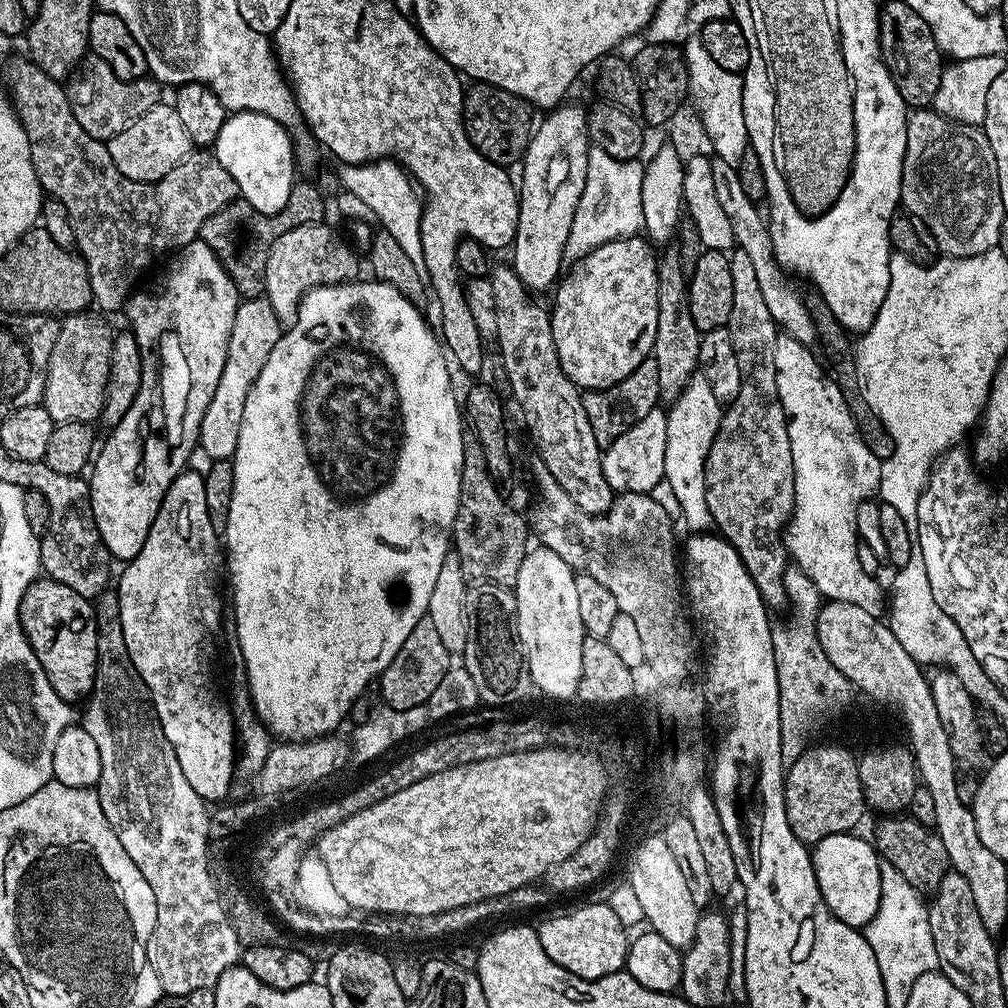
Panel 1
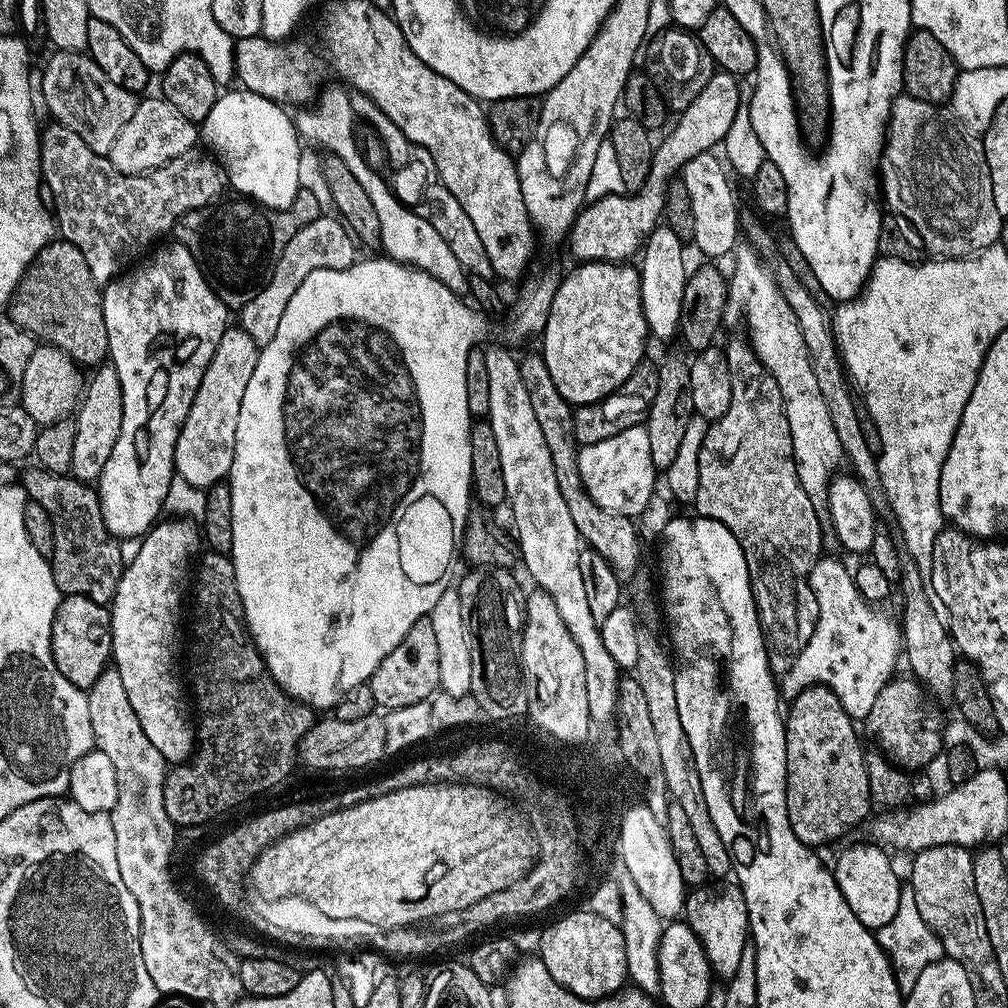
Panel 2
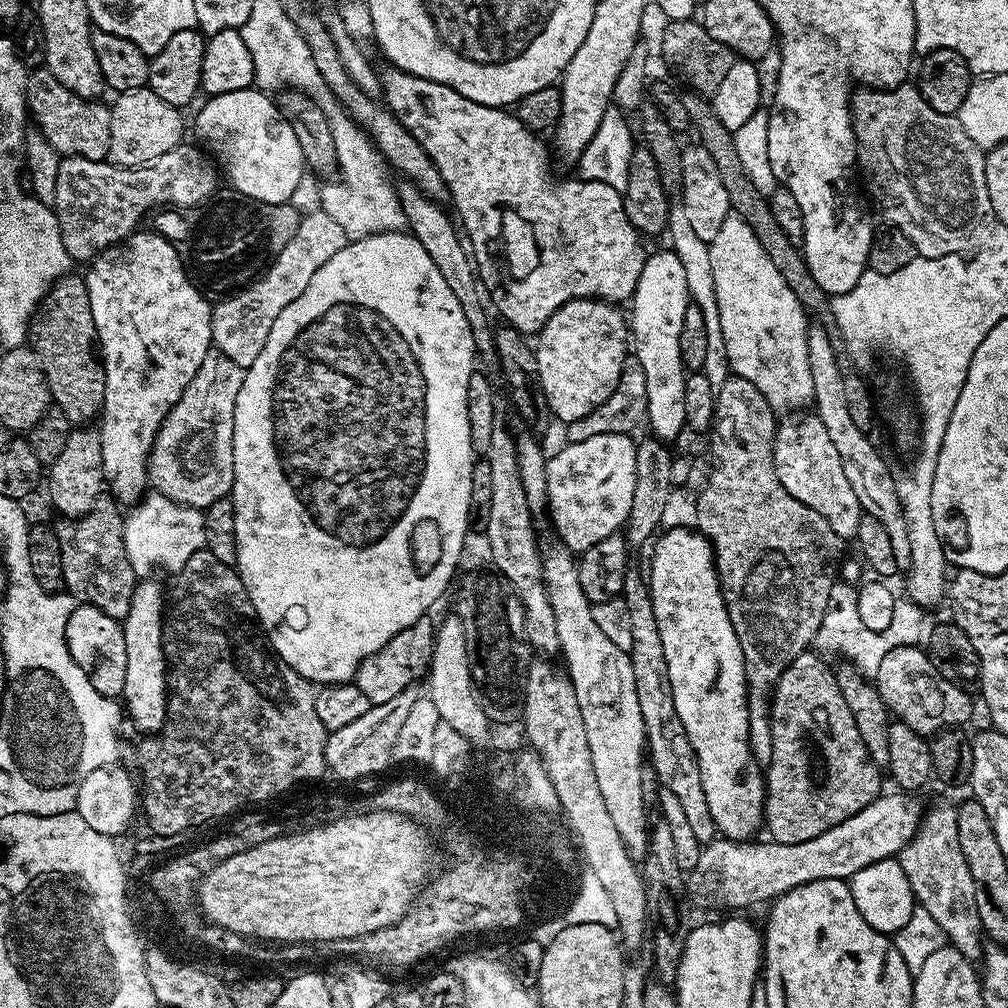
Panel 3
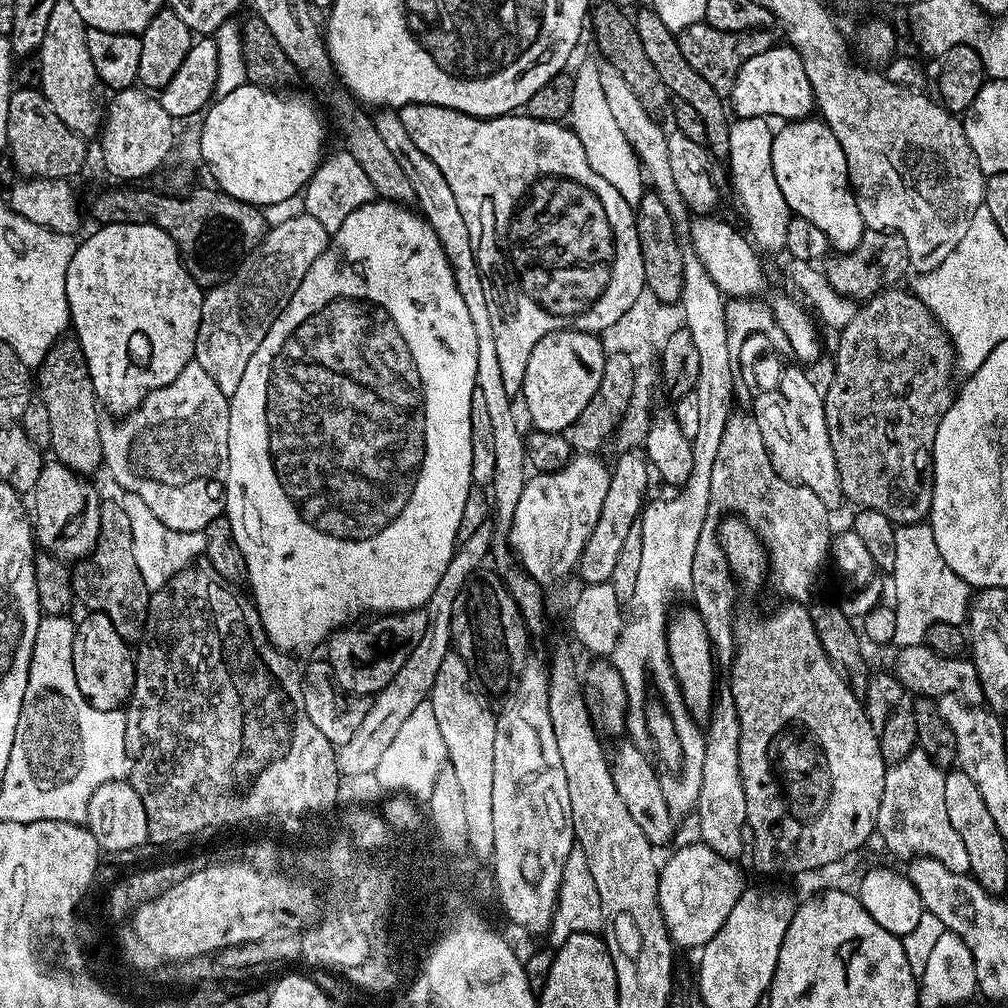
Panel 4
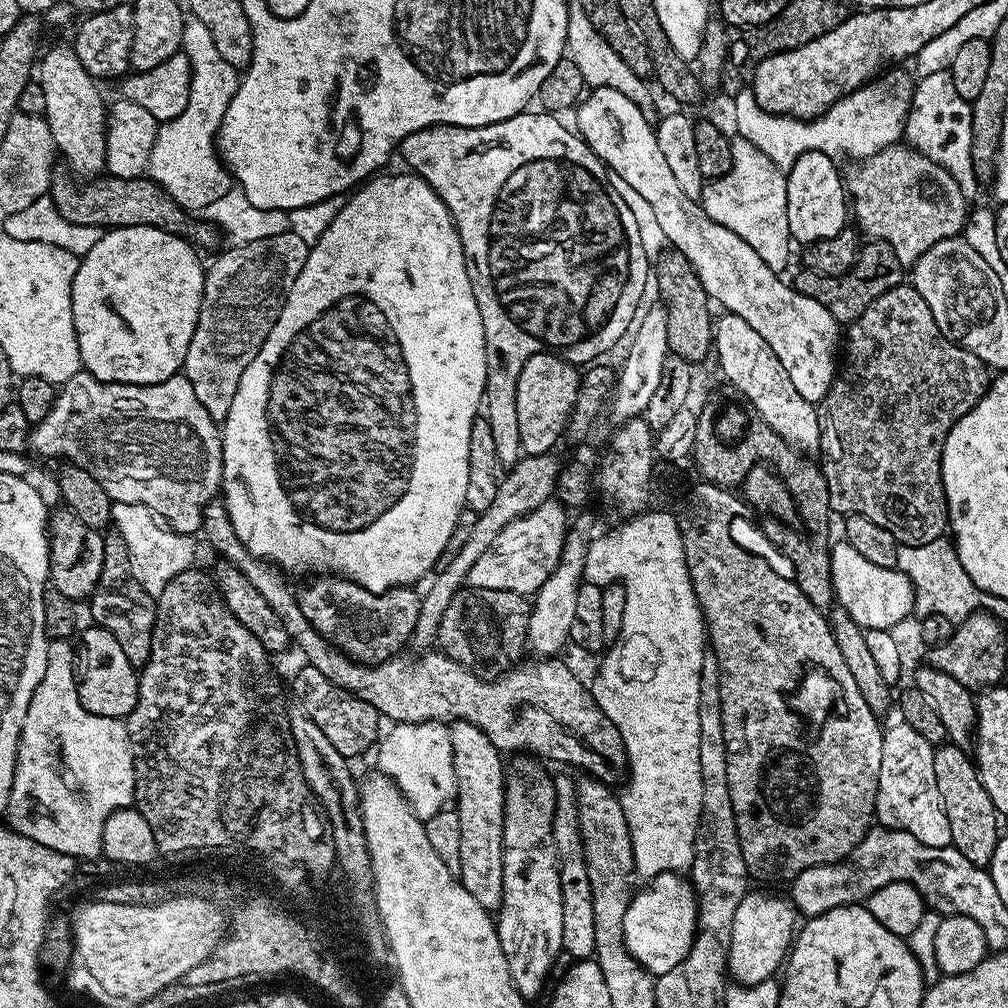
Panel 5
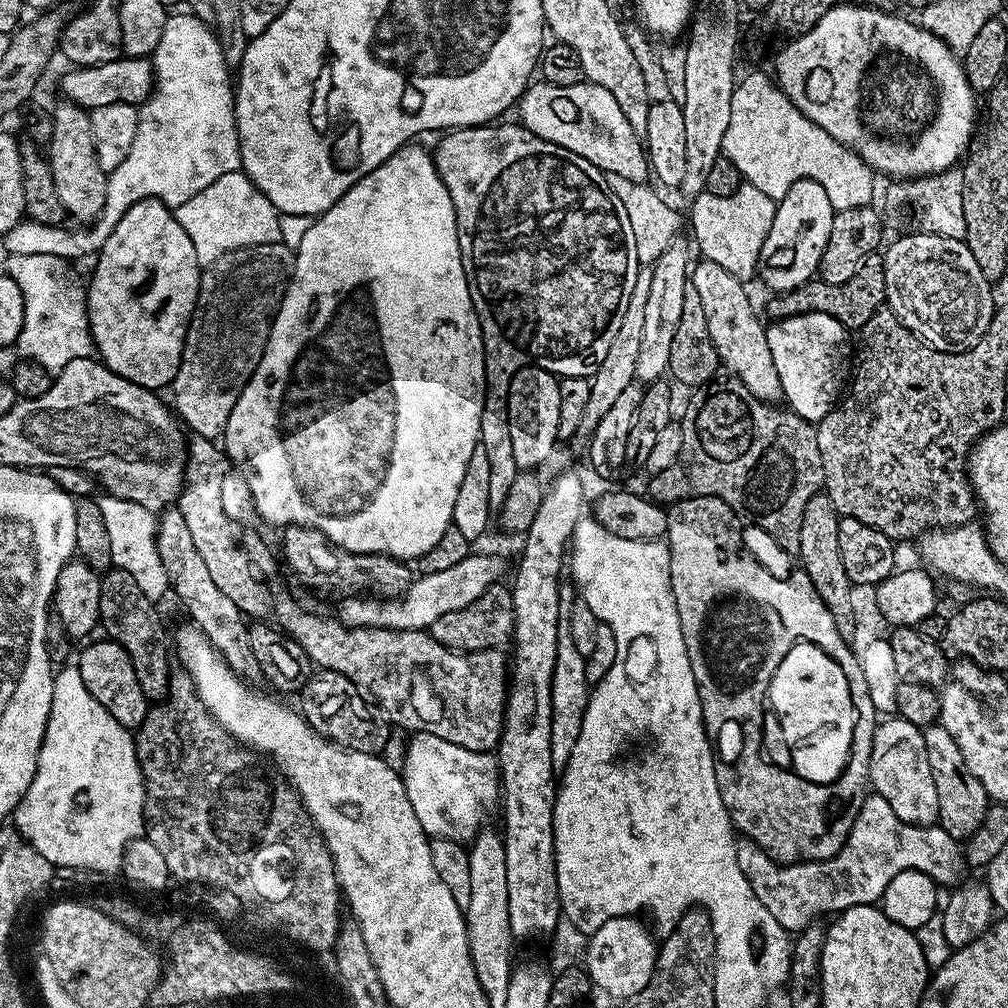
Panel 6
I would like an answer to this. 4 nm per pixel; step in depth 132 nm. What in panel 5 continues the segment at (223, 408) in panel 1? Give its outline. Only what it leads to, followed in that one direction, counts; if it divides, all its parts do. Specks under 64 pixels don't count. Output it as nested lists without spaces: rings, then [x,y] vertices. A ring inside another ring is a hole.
[[[81,370],[57,391],[56,401],[50,414],[46,414],[42,422],[31,425],[30,448],[40,456],[61,456],[69,465],[86,470],[86,474],[98,478],[102,490],[106,490],[106,494],[113,502],[146,506],[172,531],[185,534],[196,534],[201,531],[204,523],[204,508],[217,499],[224,482],[224,441],[221,429],[217,421],[212,420],[210,414],[206,414],[206,406],[198,402],[198,397],[194,394],[194,386],[190,386],[190,382],[182,374],[171,376],[166,378],[166,382],[157,384],[107,384]]]

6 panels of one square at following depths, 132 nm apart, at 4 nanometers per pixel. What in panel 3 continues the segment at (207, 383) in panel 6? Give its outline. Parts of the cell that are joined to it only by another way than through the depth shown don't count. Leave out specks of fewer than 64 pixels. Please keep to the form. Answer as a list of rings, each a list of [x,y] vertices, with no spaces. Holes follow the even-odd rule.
[[[313,210],[301,215],[300,225],[294,233],[294,238],[286,242],[283,250],[272,257],[266,271],[255,281],[254,287],[245,286],[231,294],[212,310],[212,343],[230,362],[238,362],[238,366],[247,369],[262,354],[262,346],[266,346],[266,338],[270,338],[270,326],[274,326],[274,318],[306,290],[310,278],[350,243],[350,237],[330,214],[322,210]]]

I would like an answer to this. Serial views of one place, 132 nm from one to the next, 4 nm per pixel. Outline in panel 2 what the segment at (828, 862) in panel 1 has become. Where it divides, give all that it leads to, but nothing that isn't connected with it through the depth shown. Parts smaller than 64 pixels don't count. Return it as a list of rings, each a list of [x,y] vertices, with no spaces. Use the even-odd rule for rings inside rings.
[[[875,843],[856,844],[853,848],[848,848],[834,863],[834,875],[838,882],[838,890],[846,898],[850,910],[862,922],[862,926],[873,930],[886,926],[890,918],[898,911],[898,898],[902,881],[896,877],[896,868],[892,865],[892,860],[883,847]]]

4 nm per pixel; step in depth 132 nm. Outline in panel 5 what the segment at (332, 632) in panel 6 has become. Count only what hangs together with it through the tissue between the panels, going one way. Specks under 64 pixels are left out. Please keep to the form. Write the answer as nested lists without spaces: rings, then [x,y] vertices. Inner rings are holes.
[[[213,502],[204,508],[202,536],[208,539],[208,544],[214,551],[224,555],[221,557],[227,563],[234,565],[242,574],[246,574],[250,586],[254,586],[254,590],[258,590],[258,594],[262,594],[262,598],[270,602],[274,614],[278,614],[286,630],[289,641],[300,647],[301,654],[305,656],[303,659],[312,664],[314,670],[326,674],[326,678],[330,678],[334,686],[374,706],[374,710],[380,713],[385,721],[397,724],[417,724],[431,720],[441,722],[465,720],[478,726],[478,730],[482,730],[482,734],[486,734],[486,738],[490,738],[490,742],[494,742],[494,746],[502,754],[524,748],[520,750],[527,750],[545,761],[557,760],[560,764],[573,764],[576,768],[585,768],[585,773],[591,774],[609,786],[615,785],[615,780],[625,779],[628,771],[628,755],[624,752],[624,735],[619,728],[614,726],[614,722],[610,722],[610,718],[606,718],[606,714],[592,696],[589,685],[583,684],[576,677],[575,670],[570,665],[563,664],[560,661],[562,659],[536,658],[532,660],[533,664],[520,662],[509,668],[504,675],[495,678],[476,676],[466,666],[454,662],[439,650],[421,651],[424,653],[421,654],[420,660],[411,660],[410,657],[404,656],[405,654],[397,654],[388,660],[383,660],[381,664],[360,664],[357,660],[350,659],[345,652],[339,652],[330,641],[322,638],[322,634],[318,634],[318,630],[314,630],[314,626],[310,626],[310,622],[306,622],[306,614],[302,614],[296,601],[296,592],[288,589],[287,584],[280,580],[281,573],[275,567],[252,556],[240,545],[238,534],[234,534],[234,526],[230,522],[223,503]]]

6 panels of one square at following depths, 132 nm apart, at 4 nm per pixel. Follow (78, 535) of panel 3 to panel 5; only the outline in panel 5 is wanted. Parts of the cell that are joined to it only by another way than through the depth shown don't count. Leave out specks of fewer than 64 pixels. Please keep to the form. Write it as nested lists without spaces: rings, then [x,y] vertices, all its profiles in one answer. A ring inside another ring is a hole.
[[[108,530],[103,533],[103,538],[102,574],[98,574],[98,586],[94,586],[90,597],[92,616],[96,619],[93,621],[99,627],[110,630],[110,634],[114,634],[114,638],[118,638],[118,646],[122,646],[130,666],[134,666],[139,670],[143,668],[144,663],[150,658],[150,642],[152,641],[152,631],[156,621],[156,602],[150,594],[146,594],[146,590],[142,590],[142,582],[138,582],[138,578],[134,574],[130,550],[126,546],[126,542],[121,538],[120,533],[115,530]]]

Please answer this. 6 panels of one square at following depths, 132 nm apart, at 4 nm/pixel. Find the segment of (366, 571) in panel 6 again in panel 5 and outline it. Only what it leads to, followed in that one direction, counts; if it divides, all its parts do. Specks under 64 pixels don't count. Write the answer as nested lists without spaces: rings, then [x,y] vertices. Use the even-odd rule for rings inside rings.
[[[316,574],[309,584],[296,592],[296,601],[306,614],[306,622],[322,634],[339,652],[345,652],[360,664],[381,664],[397,655],[407,640],[416,635],[421,593],[412,586],[391,588],[385,592],[371,592],[350,578],[335,574]]]

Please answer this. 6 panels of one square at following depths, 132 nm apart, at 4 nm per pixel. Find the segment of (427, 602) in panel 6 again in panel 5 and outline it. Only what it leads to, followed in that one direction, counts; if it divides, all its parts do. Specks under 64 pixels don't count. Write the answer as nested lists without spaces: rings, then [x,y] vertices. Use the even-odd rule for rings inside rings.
[[[553,498],[536,507],[530,515],[510,522],[510,526],[506,526],[490,546],[486,546],[482,558],[470,566],[467,587],[510,590],[522,597],[535,595],[559,564],[568,527],[564,512],[563,504]]]

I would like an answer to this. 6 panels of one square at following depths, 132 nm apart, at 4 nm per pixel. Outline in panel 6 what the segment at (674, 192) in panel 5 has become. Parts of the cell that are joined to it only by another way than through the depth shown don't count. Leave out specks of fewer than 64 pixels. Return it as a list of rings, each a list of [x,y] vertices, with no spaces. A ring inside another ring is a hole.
[[[587,82],[574,86],[536,83],[527,88],[518,101],[519,123],[543,140],[553,140],[555,144],[565,146],[582,146],[586,162],[598,166],[609,177],[621,176],[629,185],[643,184],[649,179],[650,165],[645,145],[630,122],[626,122],[622,106],[618,106],[614,94],[610,94],[606,86]],[[807,312],[769,323],[766,331],[787,407],[809,422],[824,420],[838,400],[836,387],[840,384],[840,367],[844,364],[846,329],[830,318],[830,314]]]

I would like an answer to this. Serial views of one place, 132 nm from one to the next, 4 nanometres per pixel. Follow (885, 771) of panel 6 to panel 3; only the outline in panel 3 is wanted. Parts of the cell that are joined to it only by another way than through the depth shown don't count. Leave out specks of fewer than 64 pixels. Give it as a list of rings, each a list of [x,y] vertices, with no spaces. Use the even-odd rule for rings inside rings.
[[[940,804],[923,813],[920,829],[914,838],[900,851],[902,870],[912,887],[912,895],[919,907],[930,910],[934,922],[942,926],[947,943],[973,962],[982,956],[982,929],[978,918],[978,906],[974,898],[974,878],[970,878],[970,866],[958,846],[958,822],[953,805]]]

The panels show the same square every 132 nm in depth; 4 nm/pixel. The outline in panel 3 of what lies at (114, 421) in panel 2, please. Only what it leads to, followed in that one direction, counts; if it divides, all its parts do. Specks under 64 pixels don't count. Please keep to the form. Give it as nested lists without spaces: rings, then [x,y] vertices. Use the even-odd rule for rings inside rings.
[[[76,426],[66,438],[66,446],[62,446],[62,454],[52,463],[46,472],[46,488],[54,507],[64,518],[85,516],[94,506],[94,502],[102,495],[105,487],[104,459],[102,458],[102,438],[99,431],[92,426]]]

